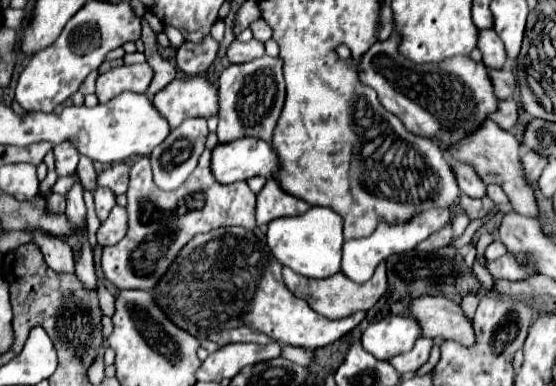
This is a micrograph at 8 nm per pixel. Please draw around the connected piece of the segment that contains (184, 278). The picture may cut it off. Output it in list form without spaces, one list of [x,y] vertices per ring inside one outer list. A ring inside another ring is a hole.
[[[239,226],[217,228],[207,234],[197,234],[183,246],[167,274],[151,290],[151,296],[175,326],[187,330],[197,340],[221,330],[249,326],[281,344],[315,350],[339,340],[365,318],[365,312],[337,320],[319,316],[307,302],[285,288],[281,268],[267,244],[251,230]]]

